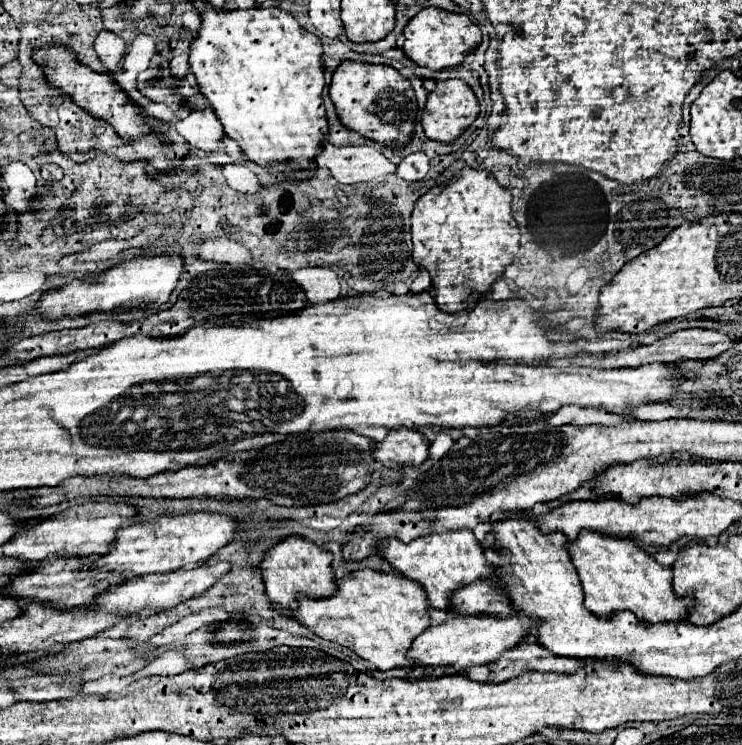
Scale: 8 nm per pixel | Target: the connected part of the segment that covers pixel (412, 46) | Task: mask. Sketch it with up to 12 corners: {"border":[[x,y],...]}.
{"border":[[422,9],[404,29],[420,67],[460,67],[482,43],[468,15]]}

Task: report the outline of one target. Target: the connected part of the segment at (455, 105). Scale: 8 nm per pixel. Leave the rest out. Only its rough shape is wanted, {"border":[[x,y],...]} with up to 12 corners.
{"border":[[462,79],[438,81],[422,127],[452,143],[480,115]]}

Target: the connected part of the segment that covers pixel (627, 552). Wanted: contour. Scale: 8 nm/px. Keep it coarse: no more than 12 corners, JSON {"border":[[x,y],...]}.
{"border":[[580,531],[568,543],[598,617],[684,621],[692,599],[632,539]]}

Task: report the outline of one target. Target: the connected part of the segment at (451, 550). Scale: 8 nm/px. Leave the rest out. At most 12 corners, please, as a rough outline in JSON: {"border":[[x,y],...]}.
{"border":[[468,529],[410,543],[382,541],[382,557],[418,581],[434,609],[494,573]]}

